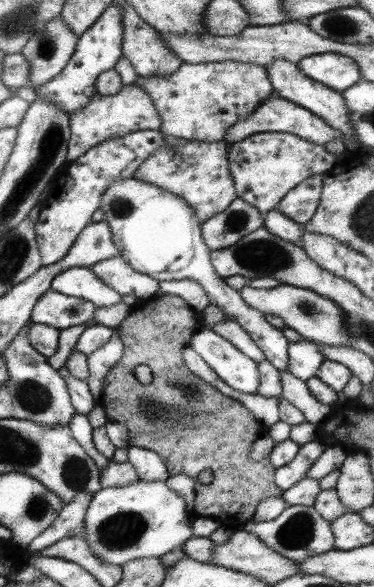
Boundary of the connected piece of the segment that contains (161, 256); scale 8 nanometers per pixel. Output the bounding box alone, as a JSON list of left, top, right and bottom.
[100,178,288,371]

